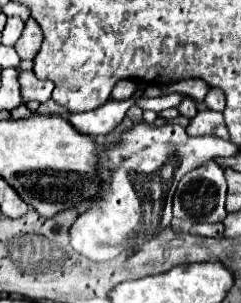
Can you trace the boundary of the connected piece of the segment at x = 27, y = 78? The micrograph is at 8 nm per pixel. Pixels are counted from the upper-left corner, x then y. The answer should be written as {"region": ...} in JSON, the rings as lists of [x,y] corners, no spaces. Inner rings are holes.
{"region":[[[19,71],[19,85],[21,85],[21,99],[23,99],[21,105],[27,105],[29,101],[45,103],[53,91],[53,83],[37,79],[33,71]]]}

